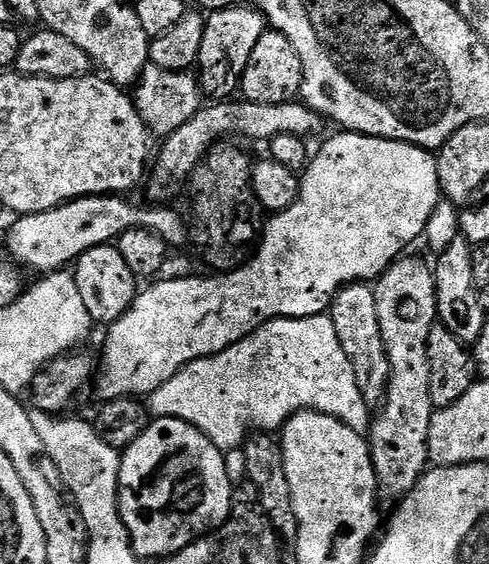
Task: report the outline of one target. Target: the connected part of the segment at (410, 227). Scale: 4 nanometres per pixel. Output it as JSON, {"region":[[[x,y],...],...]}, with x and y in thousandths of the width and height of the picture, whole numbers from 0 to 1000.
{"region":[[[706,230],[685,232],[685,241],[675,241],[667,250],[661,252],[652,262],[646,262],[646,268],[636,275],[634,289],[626,293],[624,305],[616,307],[613,324],[609,328],[609,349],[605,351],[605,358],[597,358],[597,365],[589,365],[589,372],[581,372],[579,376],[558,378],[542,392],[540,402],[532,413],[532,424],[526,427],[524,438],[503,466],[493,468],[485,475],[481,482],[458,482],[452,486],[421,486],[429,489],[372,489],[366,496],[331,496],[325,495],[321,500],[325,504],[315,504],[307,512],[301,514],[299,525],[294,521],[284,521],[274,527],[274,544],[262,548],[258,551],[258,559],[249,560],[241,566],[241,569],[229,576],[223,576],[221,587],[225,589],[217,596],[217,612],[209,617],[209,638],[204,631],[204,644],[196,652],[196,683],[200,681],[200,688],[209,693],[207,707],[211,711],[219,709],[243,709],[249,702],[270,702],[276,706],[305,706],[315,695],[325,693],[333,684],[335,677],[344,677],[344,670],[352,670],[358,663],[362,663],[372,651],[380,645],[391,645],[393,642],[401,642],[403,638],[415,638],[417,635],[425,635],[427,631],[440,631],[442,628],[450,628],[458,621],[466,621],[474,612],[483,606],[491,606],[503,596],[513,596],[526,582],[538,582],[546,571],[552,567],[611,567],[613,564],[630,564],[632,560],[656,560],[661,555],[669,551],[677,544],[681,534],[689,528],[689,521],[697,516],[699,511],[712,509],[716,504],[736,504],[742,500],[765,500],[771,498],[773,491],[781,488],[783,482],[789,480],[791,475],[798,473],[800,468],[806,466],[808,461],[816,459],[832,445],[830,440],[838,431],[845,429],[847,424],[861,420],[865,413],[871,410],[871,402],[875,401],[875,387],[883,387],[883,372],[892,372],[892,365],[896,363],[896,356],[900,353],[900,335],[896,332],[896,285],[890,282],[885,275],[869,262],[853,262],[849,255],[830,255],[824,248],[787,248],[785,245],[777,245],[775,241],[746,241],[744,238],[736,238],[734,234],[710,234]]]}

